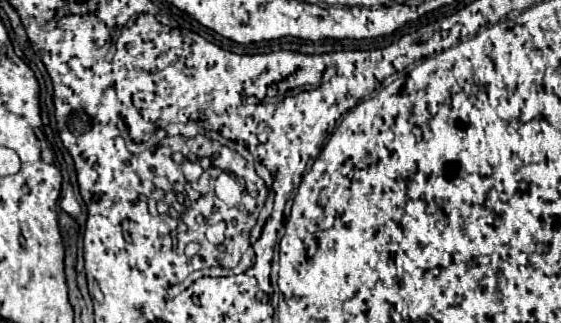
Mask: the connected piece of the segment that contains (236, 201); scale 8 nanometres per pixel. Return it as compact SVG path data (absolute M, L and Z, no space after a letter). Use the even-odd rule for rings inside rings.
M221 172L214 184L214 193L222 201L227 201L227 206L234 208L241 203L240 185L226 172ZM239 190L239 195L235 191Z

